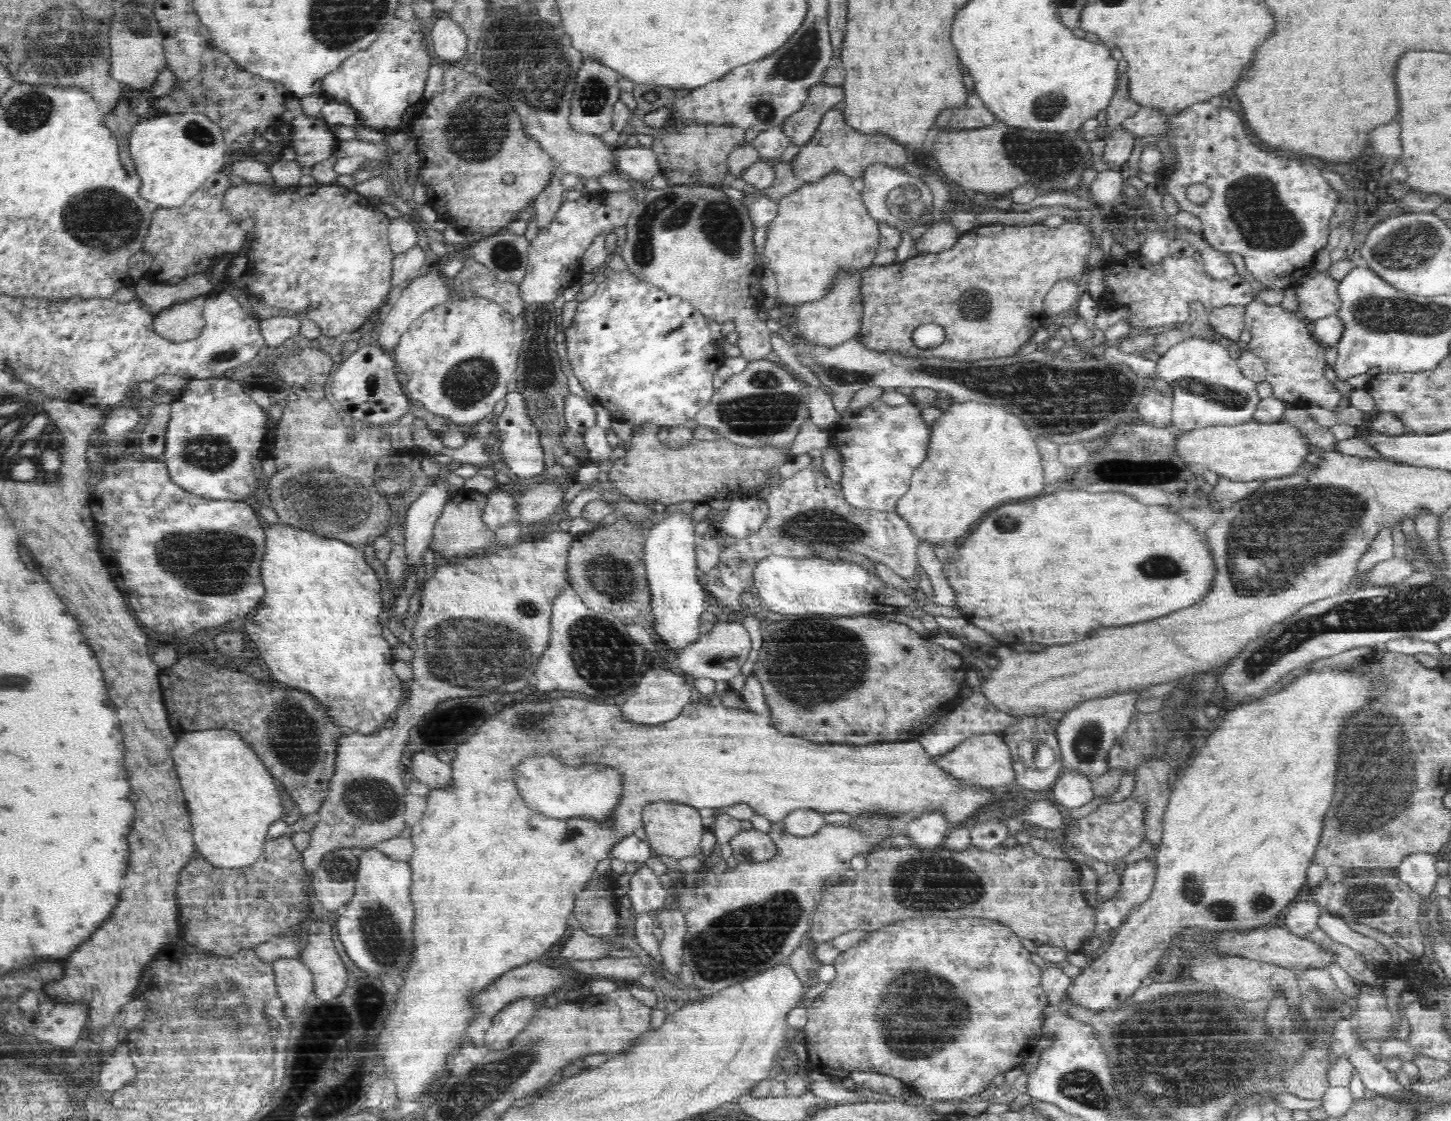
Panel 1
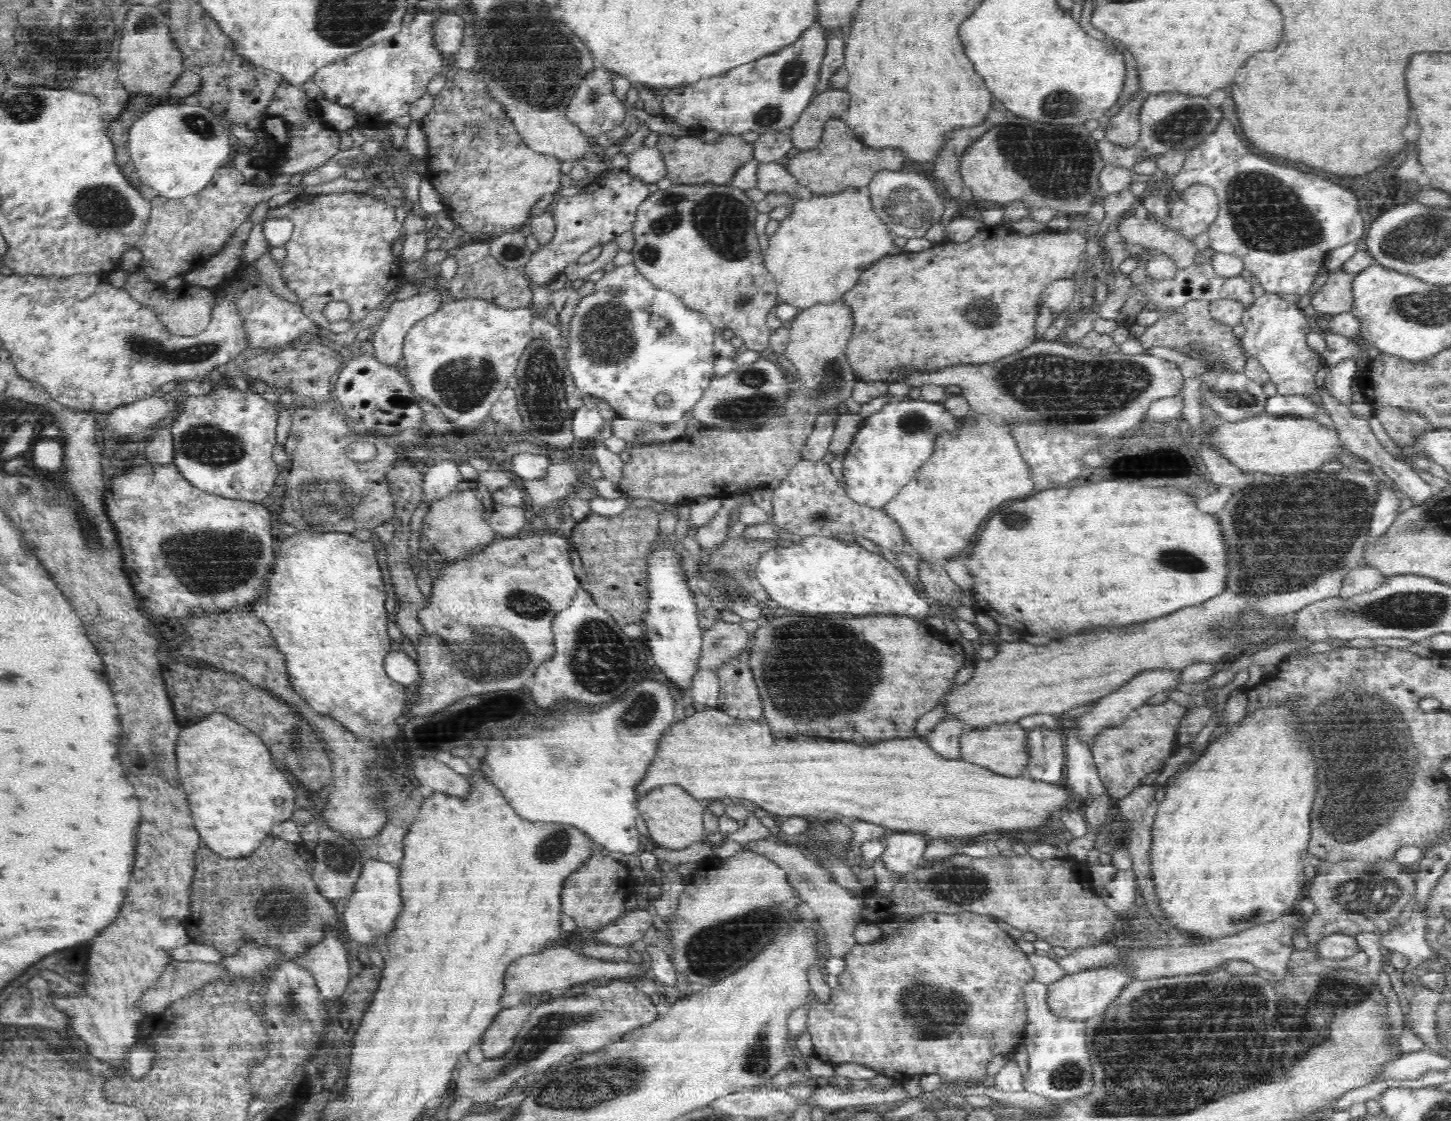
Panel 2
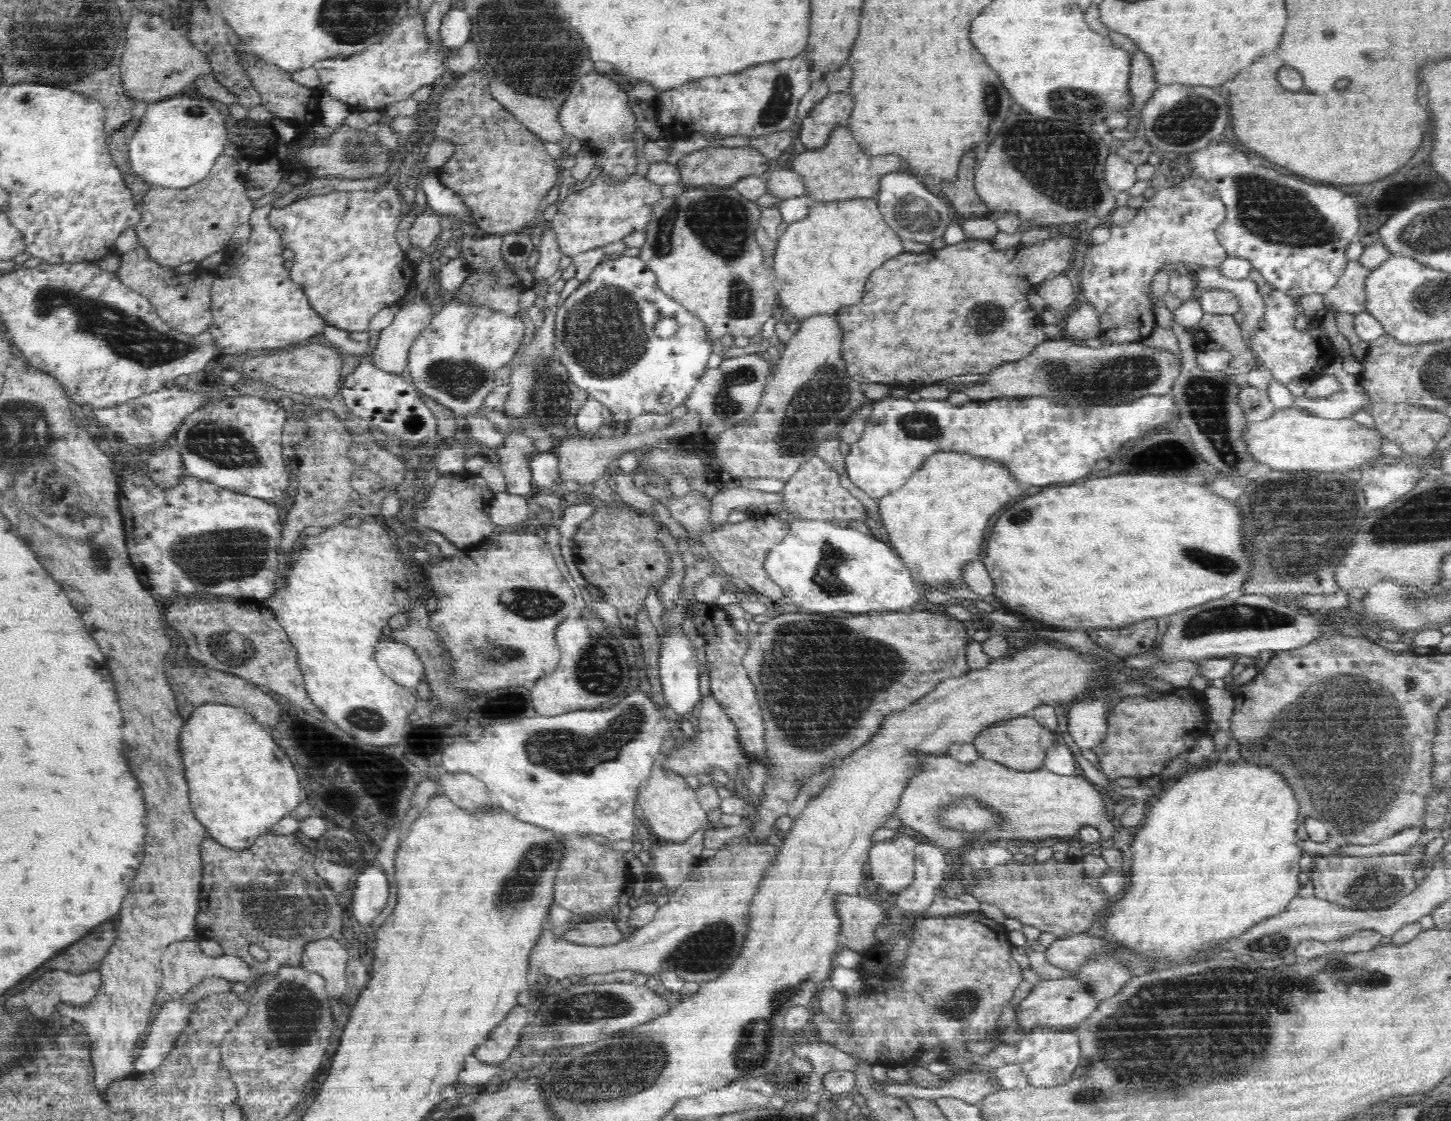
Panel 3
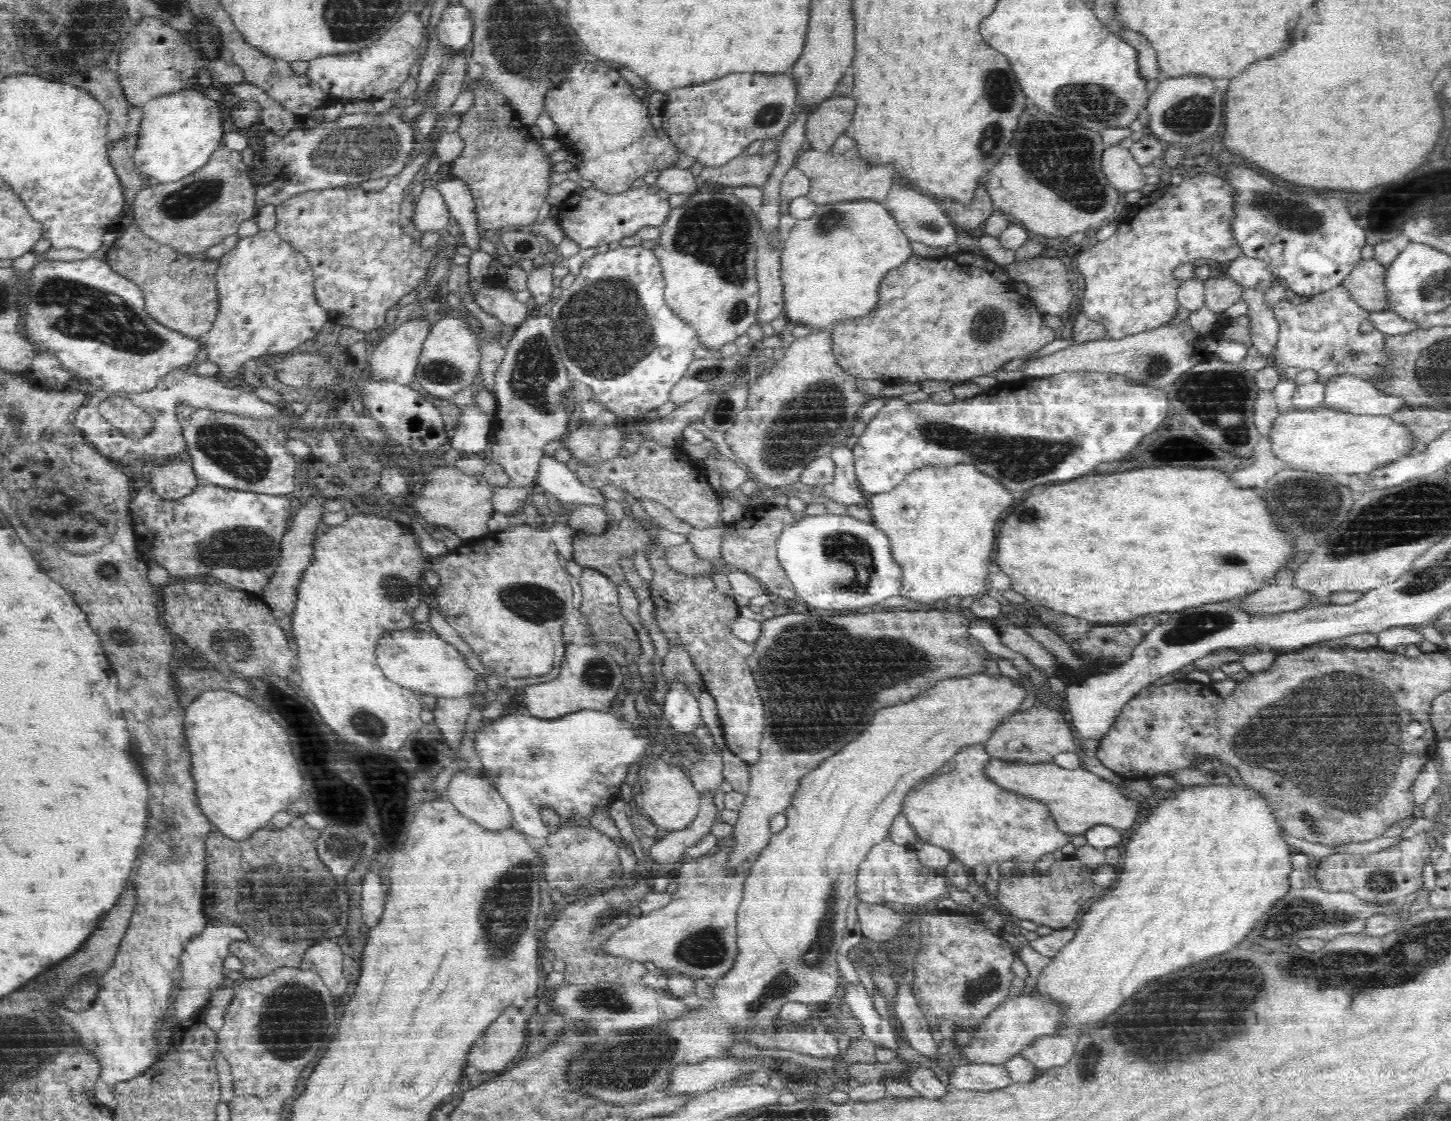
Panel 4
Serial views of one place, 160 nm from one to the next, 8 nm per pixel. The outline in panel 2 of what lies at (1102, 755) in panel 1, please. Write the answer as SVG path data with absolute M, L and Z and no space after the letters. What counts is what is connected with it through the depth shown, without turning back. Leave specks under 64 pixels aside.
M1172 667L1154 668L1139 671L1127 684L1112 692L1109 696L1103 697L1089 713L1082 715L1077 722L1080 722L1080 731L1084 735L1084 739L1093 739L1097 736L1100 730L1108 727L1109 724L1120 723L1132 710L1138 706L1147 703L1148 699L1156 694L1167 692L1170 690L1181 690L1185 688L1182 681L1182 669Z

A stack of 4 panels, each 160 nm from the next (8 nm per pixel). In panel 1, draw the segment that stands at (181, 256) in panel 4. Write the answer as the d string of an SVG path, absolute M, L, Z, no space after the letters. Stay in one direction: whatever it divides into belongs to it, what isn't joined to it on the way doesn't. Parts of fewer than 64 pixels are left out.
M208 295L174 302L156 314L153 325L158 334L172 341L190 340L202 332Z

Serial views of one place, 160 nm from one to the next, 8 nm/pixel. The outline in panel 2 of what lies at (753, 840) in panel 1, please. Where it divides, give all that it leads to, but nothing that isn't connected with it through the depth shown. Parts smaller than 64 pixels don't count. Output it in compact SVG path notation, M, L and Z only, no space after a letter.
M780 837L751 841L745 846L775 862L778 868L786 873L786 877L788 877L789 883L795 890L799 900L806 902L812 908L817 916L816 922L826 930L823 938L825 956L845 956L854 946L858 945L854 938L854 930L858 928L858 924L867 922L865 916L861 914L863 909L862 897L836 885L828 877L828 873L820 869L820 865L816 865L810 859L806 859L796 847L786 844Z

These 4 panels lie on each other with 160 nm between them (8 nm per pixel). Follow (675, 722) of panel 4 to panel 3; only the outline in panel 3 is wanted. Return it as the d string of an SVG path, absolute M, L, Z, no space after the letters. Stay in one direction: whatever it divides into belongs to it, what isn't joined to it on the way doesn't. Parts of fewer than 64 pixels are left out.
M682 631L667 633L661 642L661 657L659 659L660 681L664 692L664 699L667 707L672 709L674 714L687 716L692 712L696 704L701 702L700 676L697 665L697 654L693 645Z

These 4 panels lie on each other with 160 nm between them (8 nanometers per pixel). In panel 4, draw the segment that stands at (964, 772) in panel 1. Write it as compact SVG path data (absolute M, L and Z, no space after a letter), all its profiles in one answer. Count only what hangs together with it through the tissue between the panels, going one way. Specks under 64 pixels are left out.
M1034 706L1022 714L1011 715L984 743L992 759L1002 761L1053 761L1060 752L1078 751L1075 728L1064 708Z

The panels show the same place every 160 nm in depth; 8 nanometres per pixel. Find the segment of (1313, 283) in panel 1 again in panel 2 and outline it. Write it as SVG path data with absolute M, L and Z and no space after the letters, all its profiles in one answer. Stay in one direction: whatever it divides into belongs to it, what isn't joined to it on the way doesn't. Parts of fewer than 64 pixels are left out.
M1343 267L1334 269L1319 291L1312 294L1311 303L1315 310L1333 316L1351 312L1355 299L1353 284L1356 275Z

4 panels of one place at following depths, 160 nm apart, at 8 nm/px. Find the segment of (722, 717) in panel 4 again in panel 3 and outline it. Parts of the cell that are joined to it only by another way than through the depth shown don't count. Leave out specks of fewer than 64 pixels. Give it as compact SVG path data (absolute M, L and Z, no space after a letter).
M696 598L694 600L688 600L686 602L686 612L692 614L692 622L696 626L696 630L700 638L704 640L704 650L706 652L706 661L708 662L708 677L709 688L713 698L721 705L726 717L736 727L737 736L739 739L738 746L742 749L744 757L752 761L765 763L764 754L764 724L761 707L759 706L759 700L756 688L748 677L747 671L743 668L743 657L746 655L746 651L749 649L750 637L743 635L733 624L732 619L728 616L728 612L723 608L720 608L718 604L714 604L714 601L702 600L700 602Z

